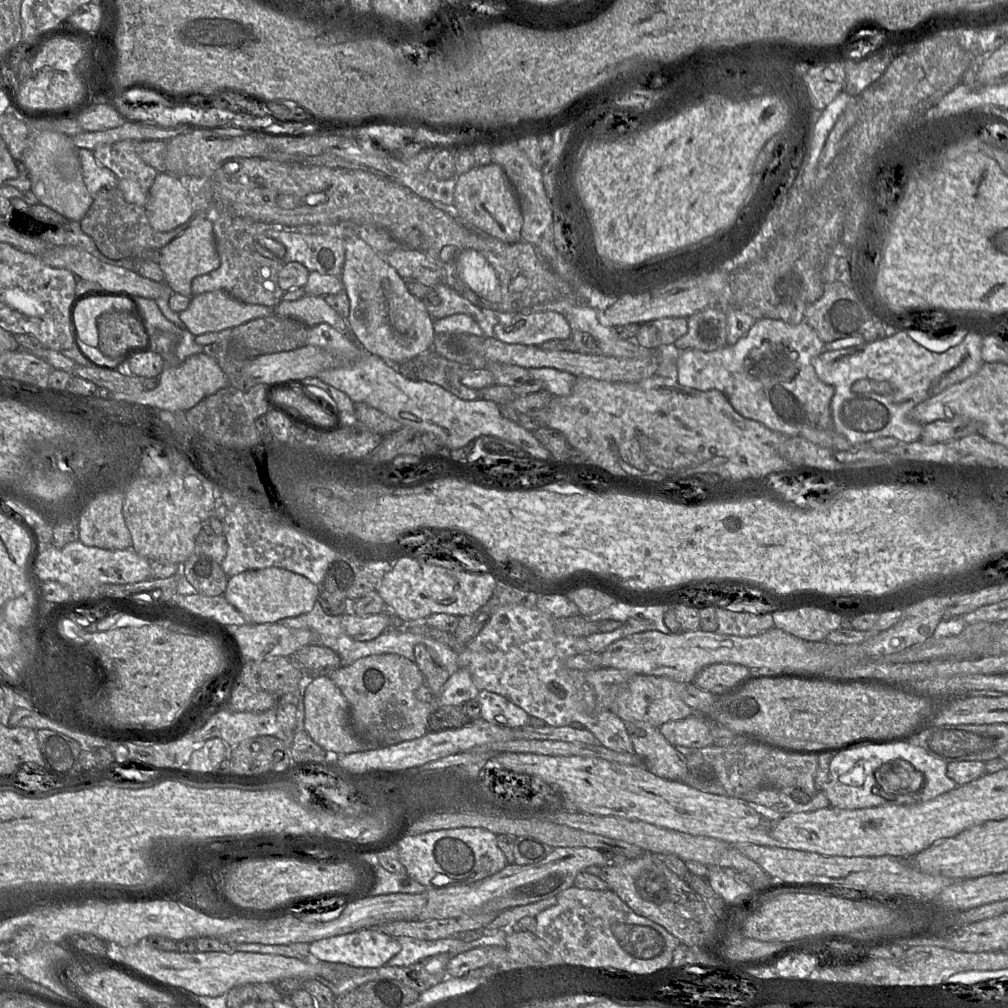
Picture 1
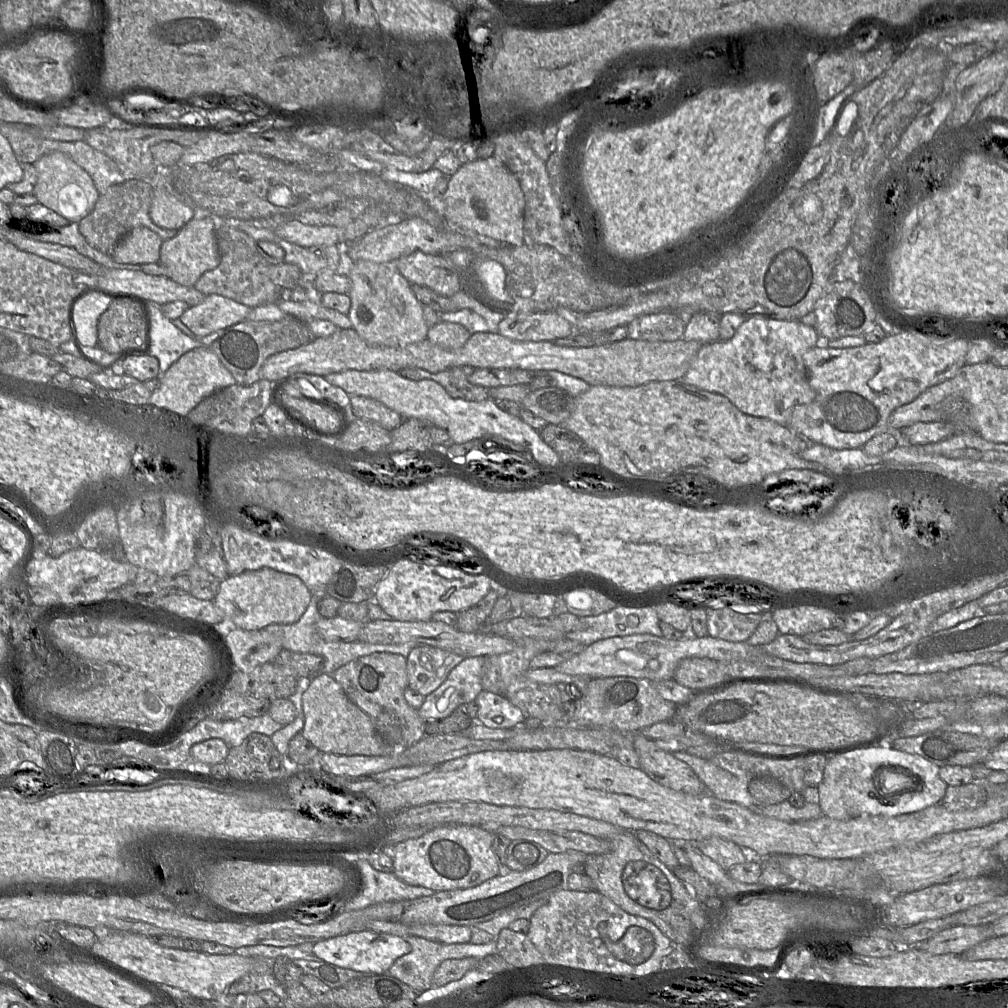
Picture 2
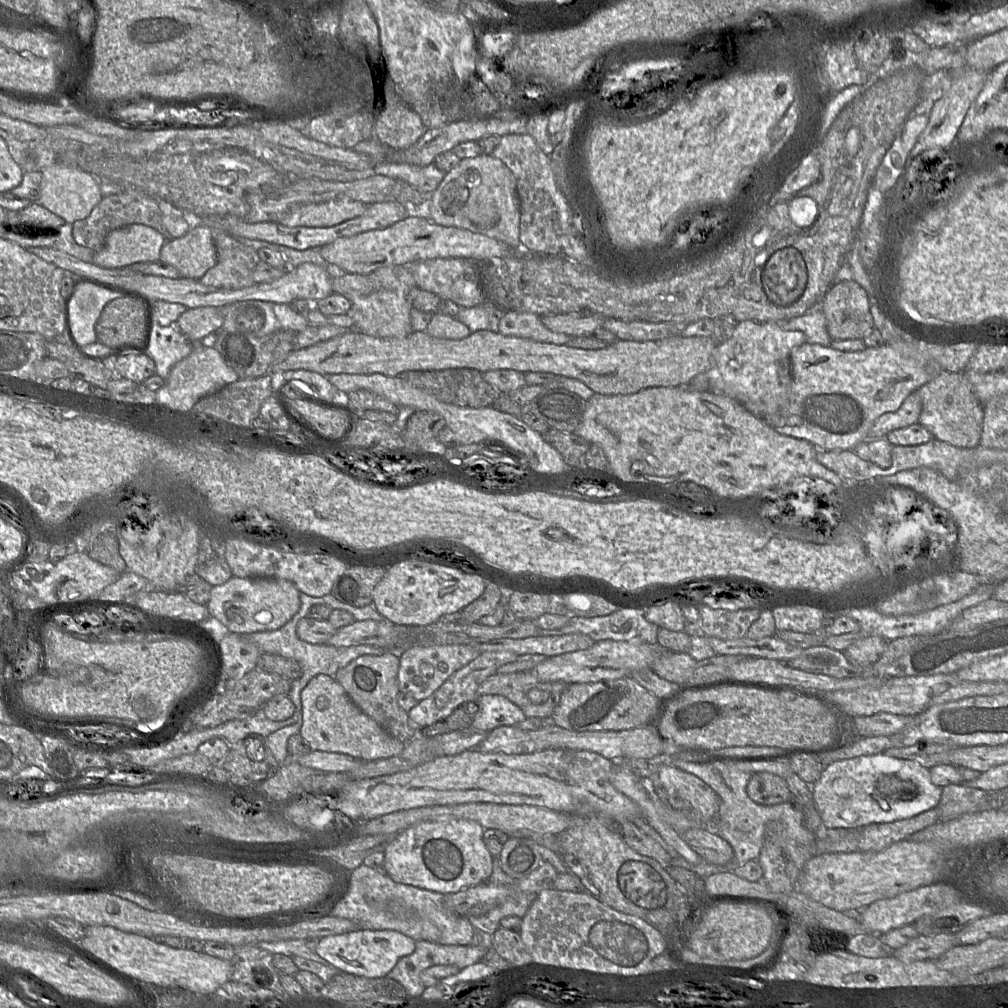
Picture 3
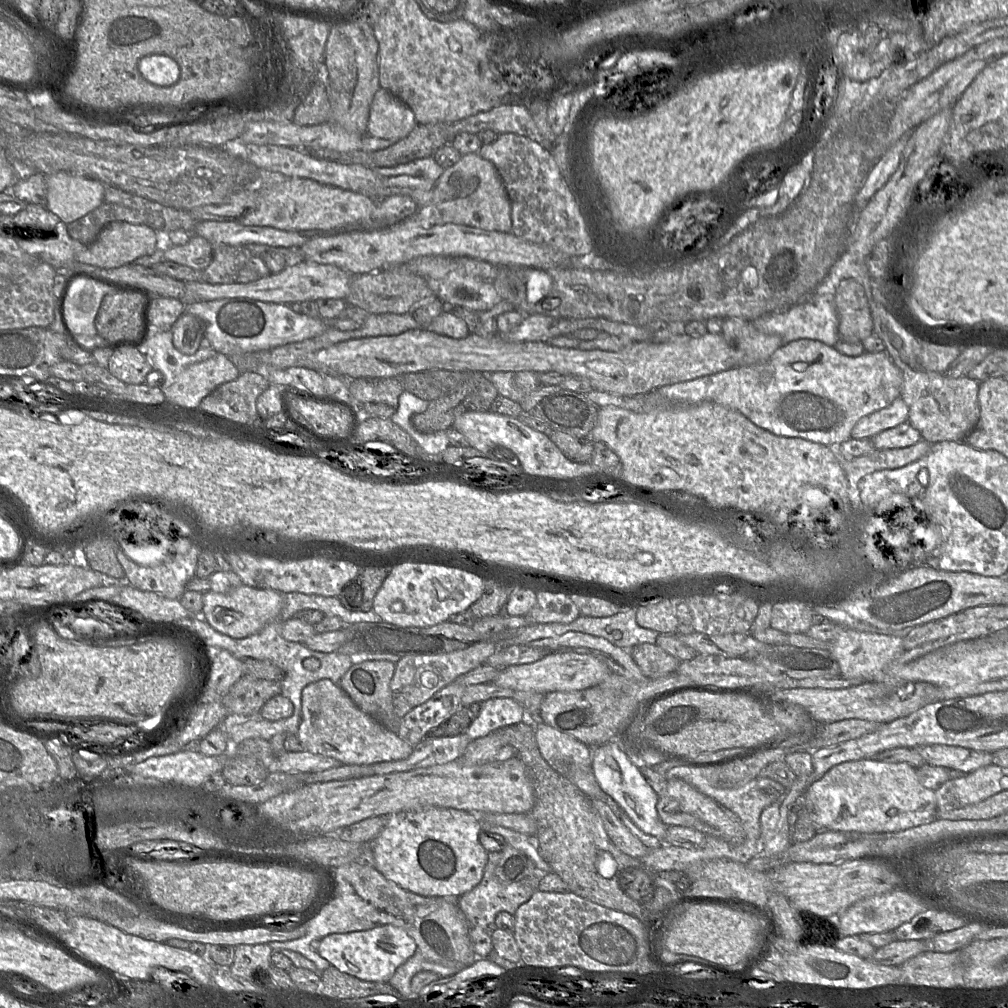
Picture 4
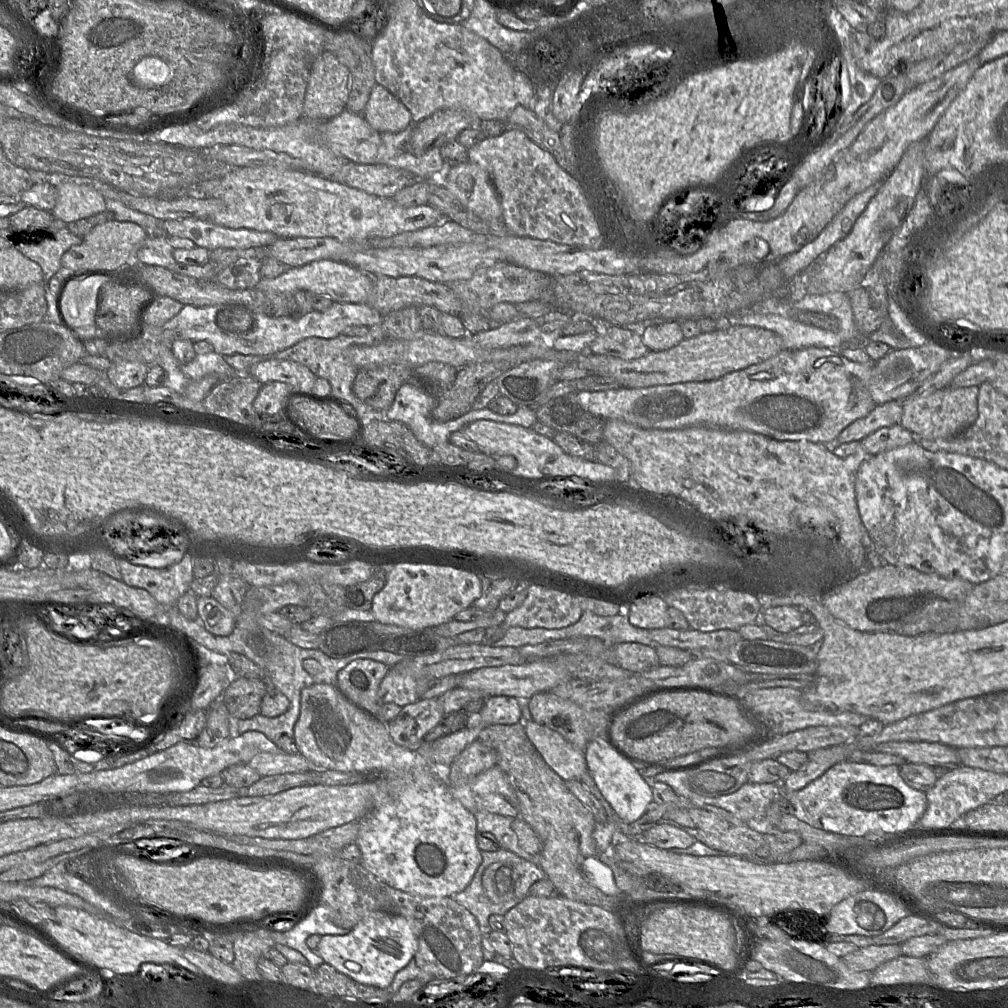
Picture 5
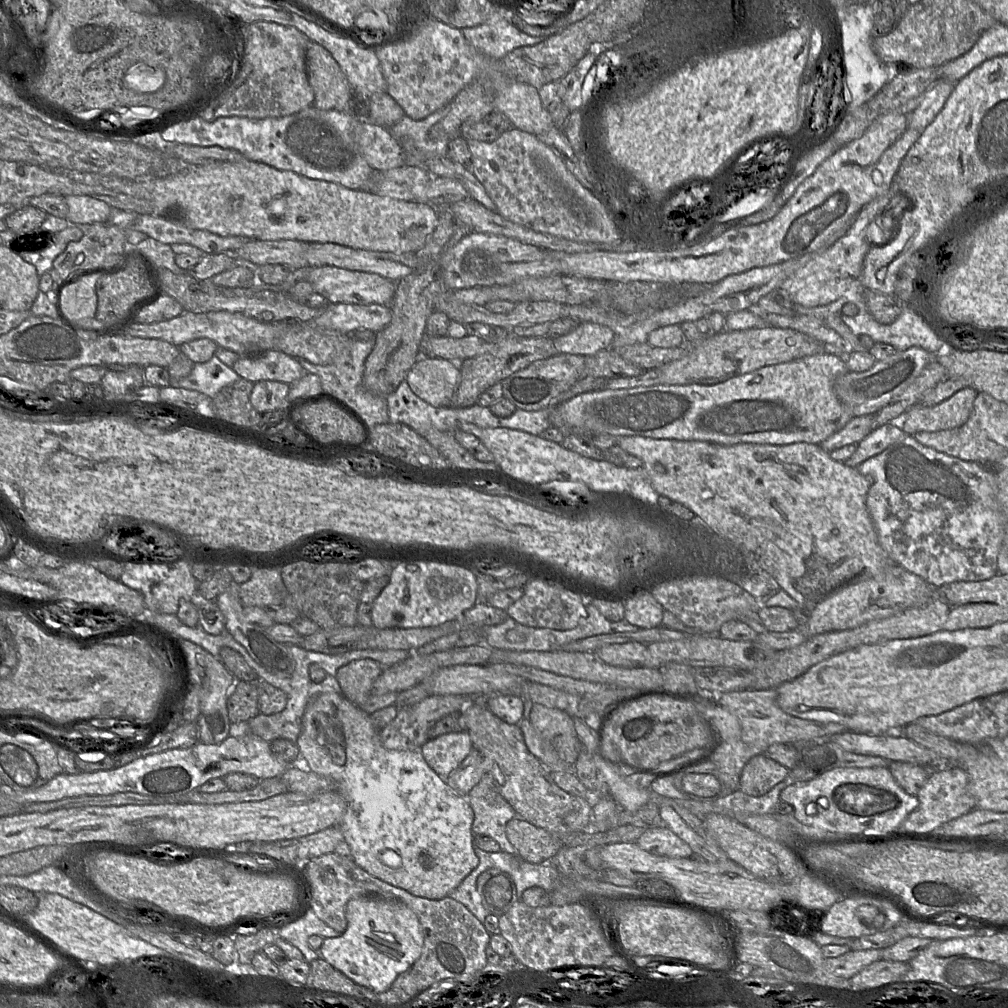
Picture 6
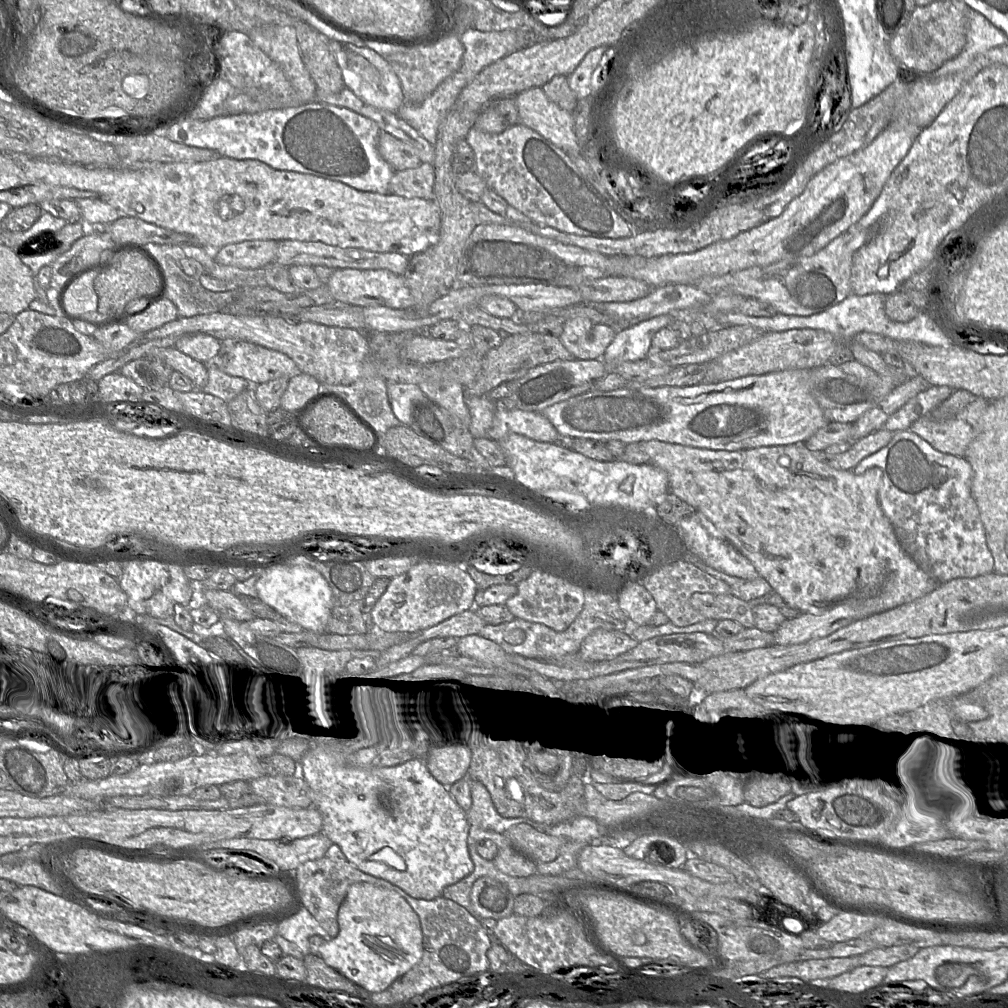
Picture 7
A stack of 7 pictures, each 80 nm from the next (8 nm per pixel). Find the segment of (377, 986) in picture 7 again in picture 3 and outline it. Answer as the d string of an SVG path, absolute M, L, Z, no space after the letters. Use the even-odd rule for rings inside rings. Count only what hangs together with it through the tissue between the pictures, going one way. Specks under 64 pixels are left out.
M357 929L320 938L315 953L342 972L368 978L385 977L398 960L415 950L415 940L395 930Z

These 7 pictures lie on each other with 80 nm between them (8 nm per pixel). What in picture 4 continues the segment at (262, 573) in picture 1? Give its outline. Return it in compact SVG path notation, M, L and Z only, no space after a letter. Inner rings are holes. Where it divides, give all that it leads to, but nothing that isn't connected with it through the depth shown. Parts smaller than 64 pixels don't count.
M242 584L228 593L216 593L211 590L204 593L201 616L221 634L232 638L245 638L259 632L266 624L276 619L283 607L283 593Z

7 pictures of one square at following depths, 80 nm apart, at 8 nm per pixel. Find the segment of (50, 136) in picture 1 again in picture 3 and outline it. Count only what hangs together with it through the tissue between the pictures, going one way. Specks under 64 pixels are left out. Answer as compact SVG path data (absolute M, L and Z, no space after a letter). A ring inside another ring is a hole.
M55 162L44 167L41 173L40 196L37 203L63 218L66 223L86 218L102 199L98 182L90 173L77 167Z

